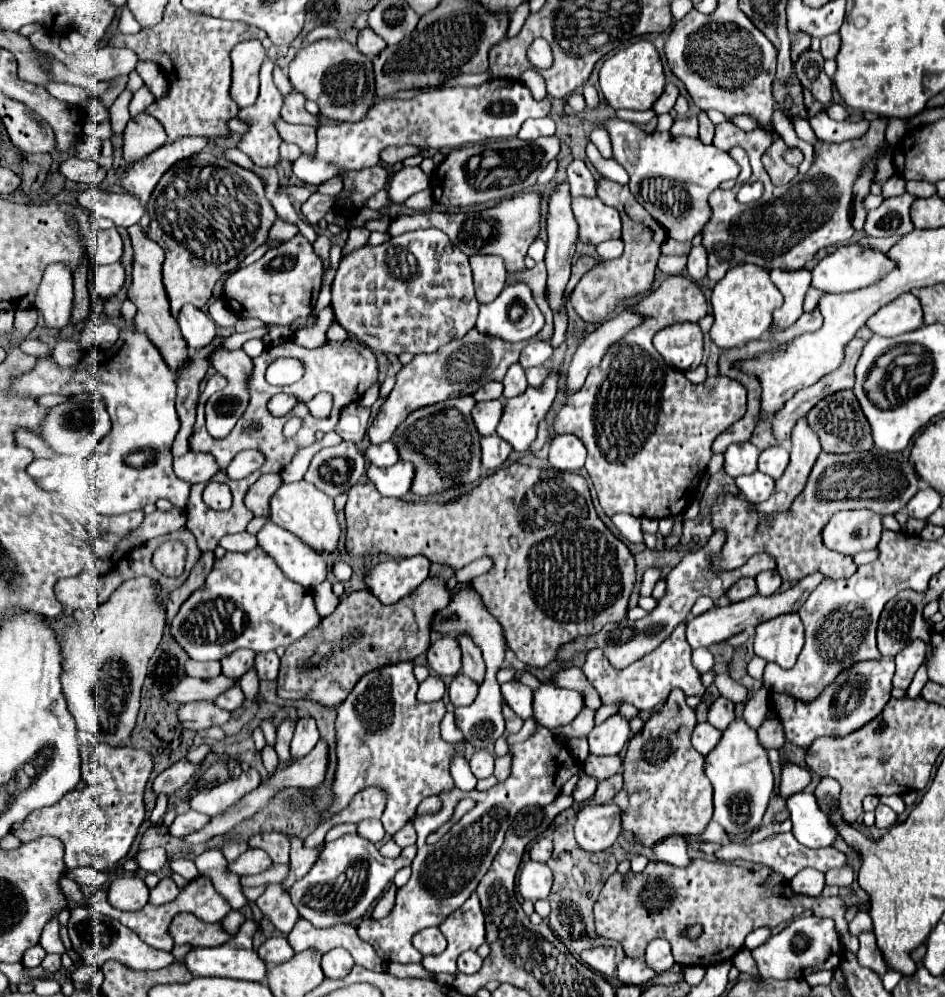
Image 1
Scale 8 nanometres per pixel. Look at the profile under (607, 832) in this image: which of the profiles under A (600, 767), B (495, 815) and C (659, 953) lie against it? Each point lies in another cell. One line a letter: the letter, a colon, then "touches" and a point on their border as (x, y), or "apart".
A: apart
B: apart
C: apart

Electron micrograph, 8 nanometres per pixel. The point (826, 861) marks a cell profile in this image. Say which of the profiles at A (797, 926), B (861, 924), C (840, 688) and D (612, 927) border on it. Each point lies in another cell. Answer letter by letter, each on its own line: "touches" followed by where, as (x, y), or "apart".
A: apart
B: apart
C: apart
D: touches (721, 860)

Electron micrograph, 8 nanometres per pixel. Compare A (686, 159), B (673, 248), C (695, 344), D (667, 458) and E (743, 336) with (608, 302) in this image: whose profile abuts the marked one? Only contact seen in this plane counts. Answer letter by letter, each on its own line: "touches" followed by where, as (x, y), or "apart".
A: touches (641, 205)
B: touches (661, 246)
C: apart
D: touches (639, 297)
E: apart

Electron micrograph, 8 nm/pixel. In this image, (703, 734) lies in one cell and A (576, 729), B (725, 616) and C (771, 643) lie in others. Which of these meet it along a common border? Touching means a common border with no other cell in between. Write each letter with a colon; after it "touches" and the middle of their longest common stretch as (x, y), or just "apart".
A: apart
B: apart
C: apart

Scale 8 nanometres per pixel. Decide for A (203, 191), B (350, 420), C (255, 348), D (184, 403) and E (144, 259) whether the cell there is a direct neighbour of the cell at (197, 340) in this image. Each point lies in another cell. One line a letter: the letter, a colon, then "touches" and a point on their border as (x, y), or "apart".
A: touches (188, 303)
B: apart
C: apart
D: touches (204, 348)
E: touches (182, 336)

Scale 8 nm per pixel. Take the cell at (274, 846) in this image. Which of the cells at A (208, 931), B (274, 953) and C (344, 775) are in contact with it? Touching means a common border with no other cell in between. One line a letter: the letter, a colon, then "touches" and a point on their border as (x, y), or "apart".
A: apart
B: apart
C: apart

